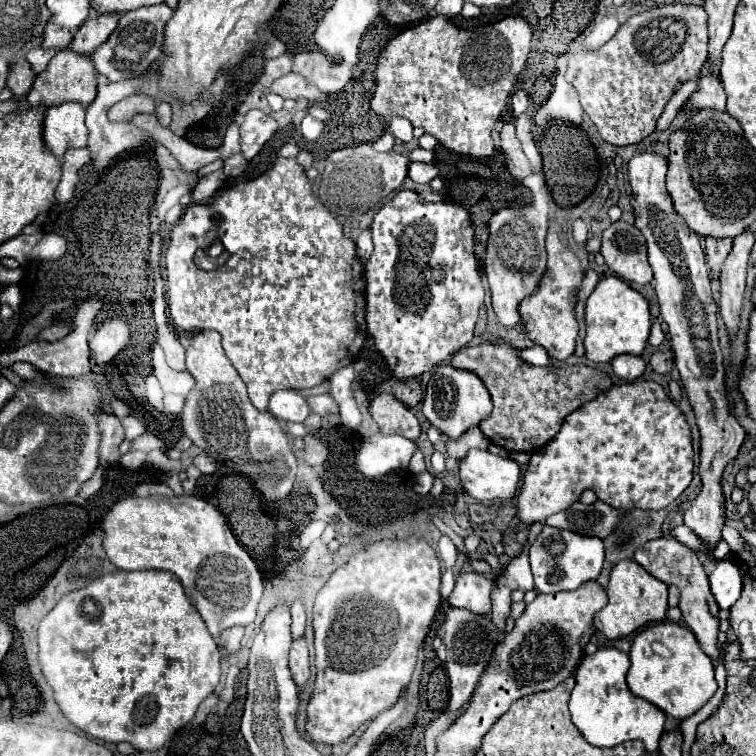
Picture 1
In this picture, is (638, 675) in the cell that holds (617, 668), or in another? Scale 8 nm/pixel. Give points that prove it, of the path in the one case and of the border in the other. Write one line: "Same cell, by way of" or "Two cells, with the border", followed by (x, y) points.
Two cells, with the border (628, 654), (630, 669), (626, 680), (629, 689), (637, 697), (646, 699), (655, 707), (661, 709), (670, 720)

